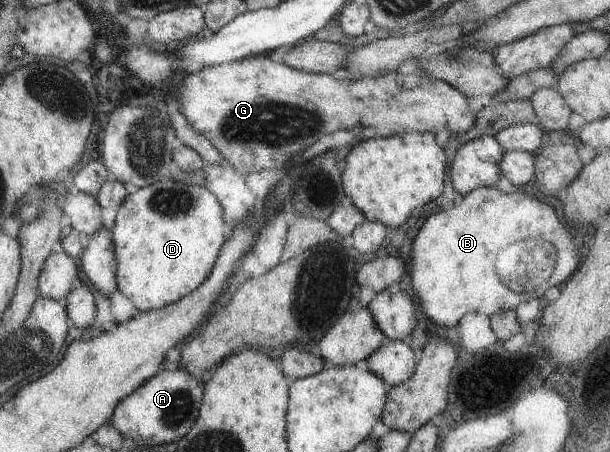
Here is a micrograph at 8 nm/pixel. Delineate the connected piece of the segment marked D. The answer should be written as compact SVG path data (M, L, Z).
M168 177L138 188L127 195L117 208L114 225L109 231L117 291L140 312L174 303L196 289L208 277L220 246L231 233L220 204L204 186L184 185Z

